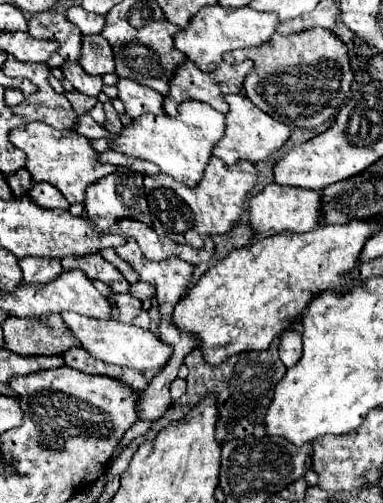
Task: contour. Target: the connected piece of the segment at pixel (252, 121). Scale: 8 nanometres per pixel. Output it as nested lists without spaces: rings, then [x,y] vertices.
[[[227,94],[225,102],[229,104],[229,112],[225,116],[225,134],[223,138],[215,144],[213,156],[221,158],[227,164],[235,164],[237,160],[265,160],[271,152],[279,150],[287,138],[289,138],[289,128],[275,118],[267,116],[263,110],[259,110],[245,94]]]

